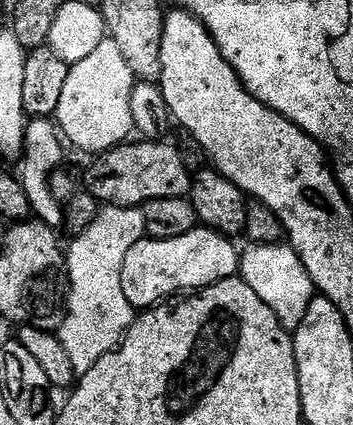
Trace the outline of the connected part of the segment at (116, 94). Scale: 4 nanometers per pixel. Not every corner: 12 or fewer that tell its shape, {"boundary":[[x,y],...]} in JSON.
{"boundary":[[109,38],[70,65],[61,135],[101,154],[135,131],[128,62]]}

